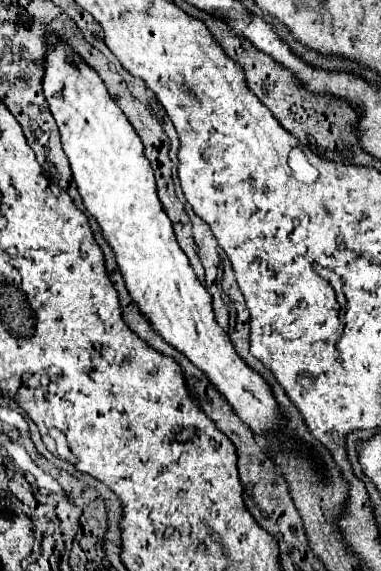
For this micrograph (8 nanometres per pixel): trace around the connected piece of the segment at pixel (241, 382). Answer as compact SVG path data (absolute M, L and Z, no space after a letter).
M47 31L47 57L45 57L45 75L43 75L43 95L47 99L49 111L59 127L61 133L61 147L71 163L73 181L77 185L77 191L83 199L85 209L95 217L99 223L105 241L115 251L115 259L119 265L119 271L125 279L127 291L139 311L147 317L147 321L153 325L153 329L177 351L181 351L197 369L201 369L209 383L221 393L221 397L231 405L231 409L237 413L237 417L251 429L251 433L259 439L259 443L265 447L267 455L273 453L293 453L303 451L309 453L309 459L313 465L317 465L317 475L323 477L323 461L313 453L313 447L303 445L297 437L287 433L287 419L283 417L283 411L269 387L269 383L253 371L235 351L235 345L231 345L231 337L225 333L225 329L219 327L213 313L211 295L207 289L199 283L193 267L189 265L187 255L179 249L173 227L169 217L163 211L163 205L155 191L155 175L149 165L149 159L143 153L143 143L139 135L135 133L133 125L127 121L121 107L109 97L107 87L103 85L99 73L91 69L69 45L57 39L53 31Z

